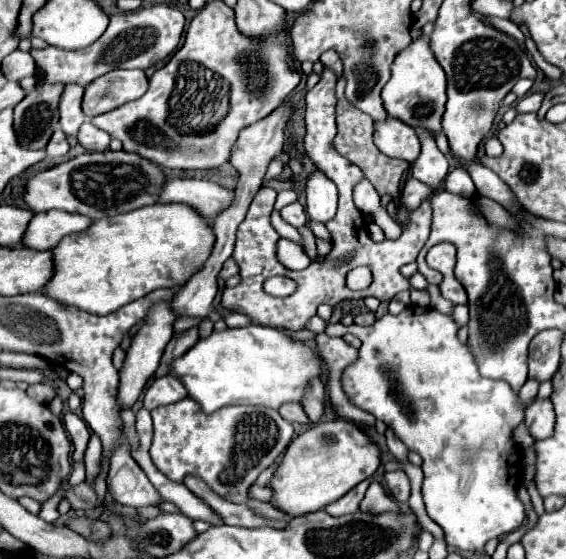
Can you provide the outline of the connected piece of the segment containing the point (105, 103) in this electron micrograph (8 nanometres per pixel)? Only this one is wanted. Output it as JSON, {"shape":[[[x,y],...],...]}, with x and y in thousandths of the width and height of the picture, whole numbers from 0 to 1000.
{"shape":[[[200,125],[186,136],[175,136],[150,157],[147,200],[154,211],[186,204],[249,175],[260,165],[260,132],[253,125]]]}

